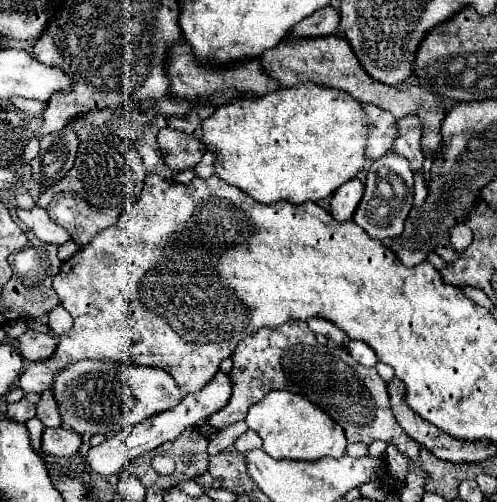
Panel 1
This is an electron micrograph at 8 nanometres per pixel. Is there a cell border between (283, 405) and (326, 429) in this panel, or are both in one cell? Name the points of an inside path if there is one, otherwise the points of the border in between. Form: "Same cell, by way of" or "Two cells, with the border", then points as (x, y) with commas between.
Same cell, by way of (288, 411)

